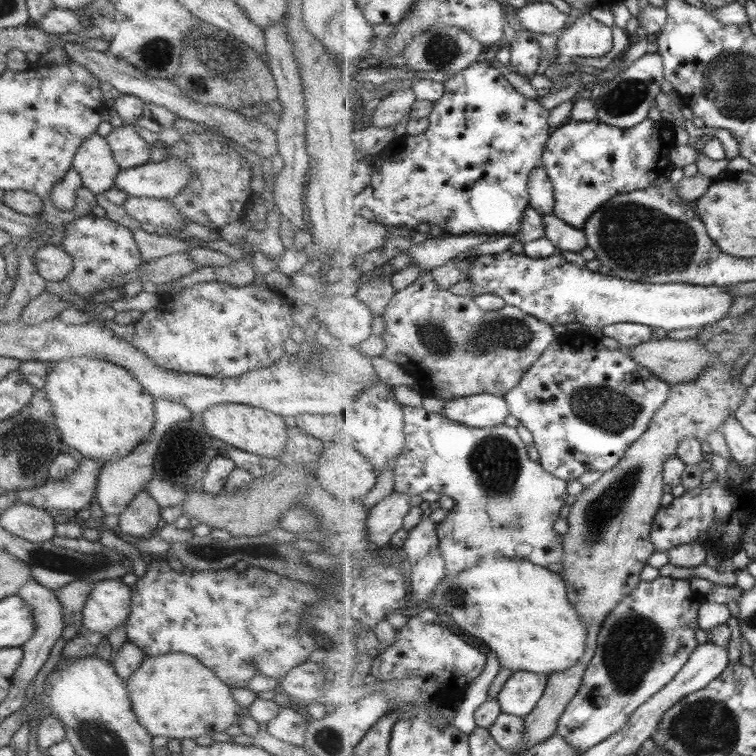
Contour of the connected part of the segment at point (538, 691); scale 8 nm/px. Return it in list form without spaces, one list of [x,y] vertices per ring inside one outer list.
[[[527,670],[515,672],[500,693],[504,713],[530,717],[545,697],[549,684],[550,677],[546,674]]]

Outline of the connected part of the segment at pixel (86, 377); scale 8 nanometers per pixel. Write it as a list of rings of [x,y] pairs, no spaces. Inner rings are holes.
[[[70,357],[54,362],[51,370],[45,375],[45,382],[46,385],[42,389],[54,408],[56,426],[61,433],[62,442],[78,450],[82,456],[100,461],[102,466],[127,456],[154,429],[155,398],[122,366],[90,357]]]

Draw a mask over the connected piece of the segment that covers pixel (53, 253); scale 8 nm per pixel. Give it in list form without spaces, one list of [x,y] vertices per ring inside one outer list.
[[[43,245],[35,255],[37,274],[46,281],[65,281],[73,270],[73,259],[61,246]]]

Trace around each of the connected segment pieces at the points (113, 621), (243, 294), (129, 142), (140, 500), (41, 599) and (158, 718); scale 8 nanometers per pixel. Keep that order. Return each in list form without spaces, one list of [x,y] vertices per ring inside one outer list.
[[[122,579],[101,580],[94,583],[94,589],[84,605],[82,625],[88,631],[106,636],[130,617],[133,588]]]
[[[200,282],[198,284],[194,284],[190,286],[190,289],[185,289],[182,293],[174,296],[174,300],[178,297],[178,302],[166,302],[166,304],[162,304],[160,302],[160,310],[166,310],[166,312],[170,312],[169,316],[155,316],[153,314],[145,315],[140,318],[140,320],[133,323],[135,332],[134,338],[132,338],[132,346],[136,346],[138,350],[161,368],[164,368],[168,371],[173,371],[174,373],[189,373],[196,374],[206,377],[221,377],[221,378],[232,378],[238,377],[250,370],[259,370],[260,368],[266,368],[271,366],[274,362],[277,362],[286,350],[284,348],[284,344],[288,337],[292,334],[292,329],[294,329],[294,320],[292,319],[292,312],[290,310],[290,306],[292,301],[289,298],[286,298],[282,293],[278,294],[276,290],[272,290],[273,287],[268,285],[266,282],[262,282],[262,286],[255,286],[256,284],[250,283],[247,286],[231,286],[232,284],[228,284],[226,282]]]
[[[134,125],[114,127],[106,140],[121,169],[137,167],[151,160],[150,144],[140,137]]]
[[[144,490],[136,495],[119,515],[120,532],[134,538],[151,537],[158,528],[161,506]]]
[[[30,581],[26,583],[24,588],[18,590],[18,596],[22,600],[26,600],[26,604],[30,604],[32,612],[34,612],[34,620],[36,620],[36,629],[34,629],[34,634],[30,636],[30,639],[26,641],[26,644],[22,645],[23,657],[20,666],[16,669],[13,674],[14,678],[11,684],[14,686],[20,686],[24,690],[30,688],[32,680],[36,678],[36,674],[42,666],[48,656],[50,656],[50,650],[58,639],[61,638],[62,630],[64,630],[64,618],[63,618],[63,608],[57,593],[53,589],[46,588],[42,586],[38,581]]]
[[[184,653],[147,655],[138,669],[126,679],[125,684],[135,718],[158,741],[163,738],[182,740],[206,735],[211,737],[214,732],[224,732],[228,726],[237,725],[239,718],[250,716],[247,708],[240,707],[234,701],[232,688],[226,682],[222,682],[211,668],[204,666],[197,658]]]

